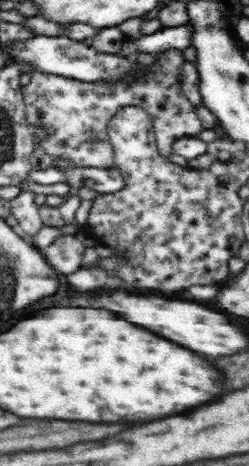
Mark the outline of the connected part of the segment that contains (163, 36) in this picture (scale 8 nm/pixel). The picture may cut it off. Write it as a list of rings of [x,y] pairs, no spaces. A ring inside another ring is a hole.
[[[187,24],[176,28],[164,27],[149,36],[142,34],[140,39],[126,42],[119,55],[124,58],[133,58],[139,51],[154,55],[168,50],[183,50],[190,47],[192,33],[194,33],[192,27],[188,27]]]

